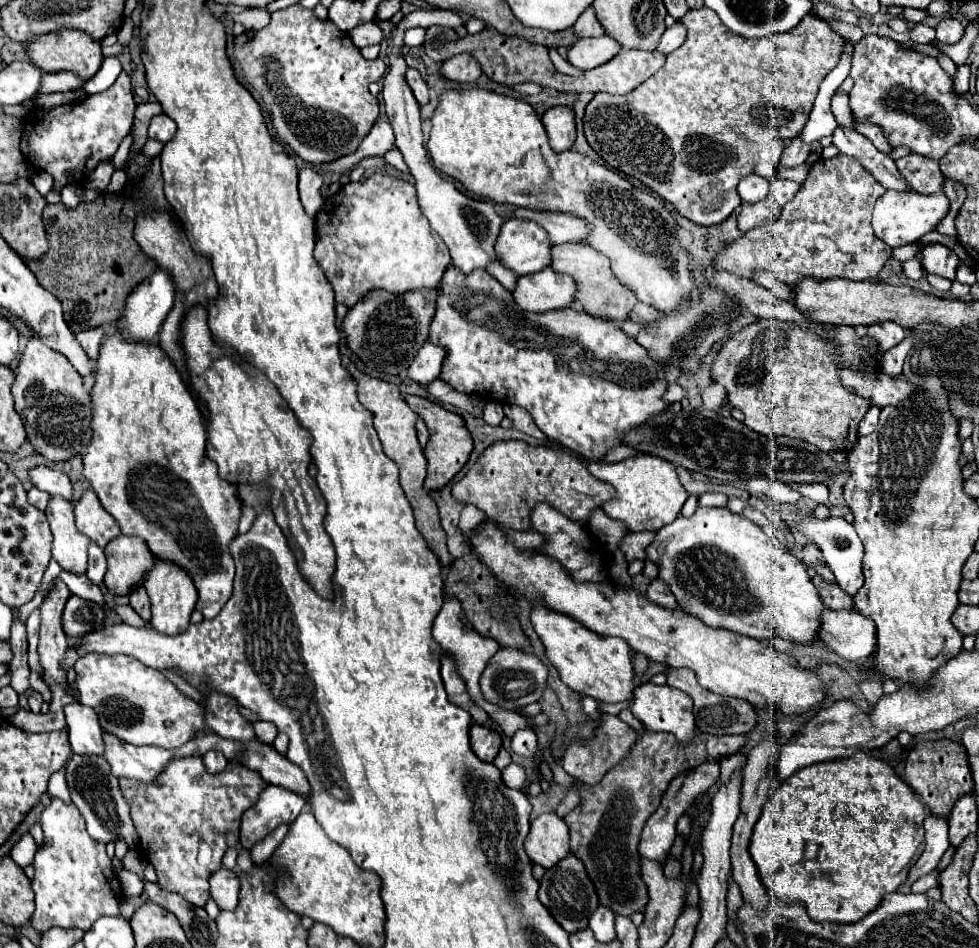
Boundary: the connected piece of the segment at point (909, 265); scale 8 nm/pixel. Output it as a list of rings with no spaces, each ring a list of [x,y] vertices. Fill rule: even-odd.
[[[916,257],[903,262],[902,268],[905,275],[912,280],[917,281],[923,276],[921,262]]]

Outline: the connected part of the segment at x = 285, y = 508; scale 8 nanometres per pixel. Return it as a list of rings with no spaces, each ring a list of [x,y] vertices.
[[[193,309],[193,313],[185,317],[181,345],[187,353],[191,385],[211,413],[207,425],[207,455],[217,463],[219,477],[231,479],[233,483],[267,481],[271,485],[273,495],[269,505],[297,557],[303,577],[307,577],[321,597],[329,597],[335,549],[331,537],[323,529],[325,499],[307,473],[311,461],[309,433],[301,429],[289,405],[261,371],[241,361],[231,349],[219,349],[219,345],[213,343],[205,309]]]

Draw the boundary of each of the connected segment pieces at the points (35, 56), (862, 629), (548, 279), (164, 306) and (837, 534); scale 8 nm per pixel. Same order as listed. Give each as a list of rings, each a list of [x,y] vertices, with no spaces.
[[[77,29],[47,33],[45,37],[37,37],[37,41],[31,41],[27,47],[27,53],[35,65],[39,65],[45,73],[59,73],[59,71],[71,71],[79,79],[89,81],[101,67],[103,53],[101,43],[93,41],[87,33],[81,33]]]
[[[823,609],[819,615],[817,637],[829,651],[847,661],[867,659],[877,647],[873,621],[855,611]]]
[[[551,267],[535,275],[525,275],[517,279],[517,287],[513,291],[515,301],[523,311],[529,313],[547,313],[567,309],[575,303],[577,283],[571,275],[555,273]]]
[[[165,269],[153,273],[149,281],[137,285],[119,321],[125,337],[133,341],[151,341],[159,333],[165,317],[169,315],[173,299],[173,277]]]
[[[813,513],[809,515],[803,515],[801,519],[797,519],[797,527],[799,531],[811,541],[815,543],[821,553],[823,553],[823,559],[827,563],[827,567],[833,571],[837,583],[849,593],[857,593],[863,585],[863,571],[861,571],[861,563],[863,563],[863,545],[861,545],[861,539],[857,537],[857,531],[855,527],[843,519],[843,517],[827,517],[827,519],[819,519],[815,517]]]

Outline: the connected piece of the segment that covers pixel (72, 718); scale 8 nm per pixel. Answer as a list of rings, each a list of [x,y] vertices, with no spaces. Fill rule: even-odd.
[[[71,703],[65,707],[65,717],[67,717],[67,733],[69,733],[69,743],[73,753],[103,755],[105,751],[103,729],[93,709],[81,703]]]

